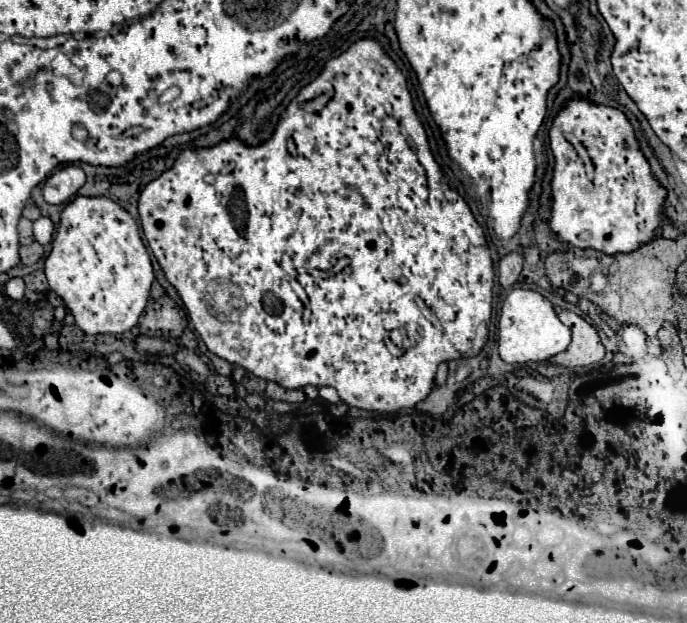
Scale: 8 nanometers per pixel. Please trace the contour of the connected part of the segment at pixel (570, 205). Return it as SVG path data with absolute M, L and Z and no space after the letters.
M570 101L554 119L550 129L550 149L556 159L554 179L552 179L552 231L568 241L574 247L592 247L600 249L608 255L614 253L630 253L638 249L638 245L652 241L654 229L664 219L664 199L666 189L654 179L650 165L642 151L638 149L638 141L634 137L634 129L628 123L626 115L618 109L592 105L588 101Z

